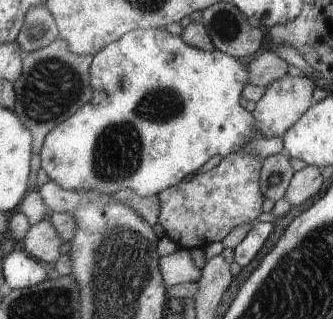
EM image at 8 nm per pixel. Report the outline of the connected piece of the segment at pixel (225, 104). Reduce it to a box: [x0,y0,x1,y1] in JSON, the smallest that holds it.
[40,28,284,197]

